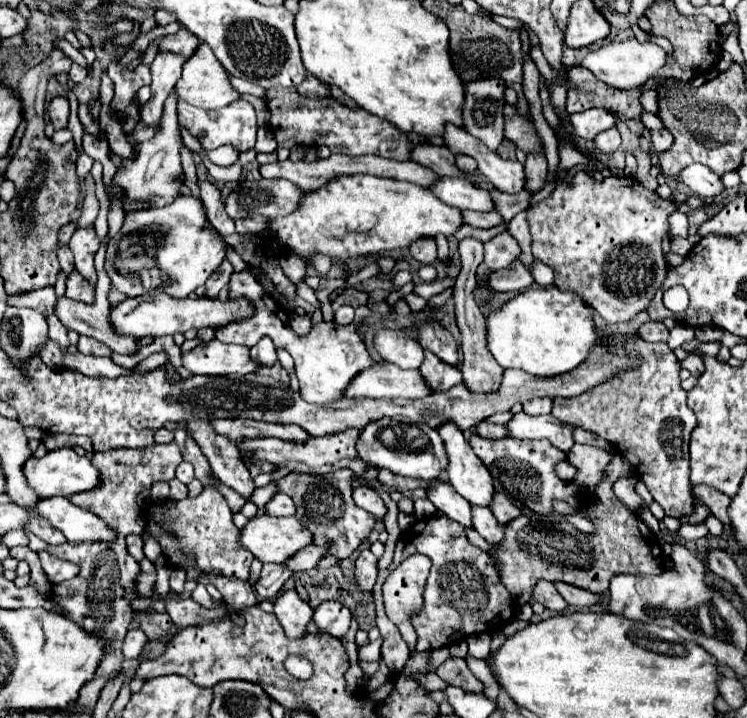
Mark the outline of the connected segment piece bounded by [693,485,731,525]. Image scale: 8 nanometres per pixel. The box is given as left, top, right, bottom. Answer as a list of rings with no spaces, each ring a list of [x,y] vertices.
[[[693,485],[693,495],[699,497],[723,525],[729,525],[727,507],[731,503],[731,497],[727,497],[725,493],[717,491],[713,487],[707,487],[707,485]]]

